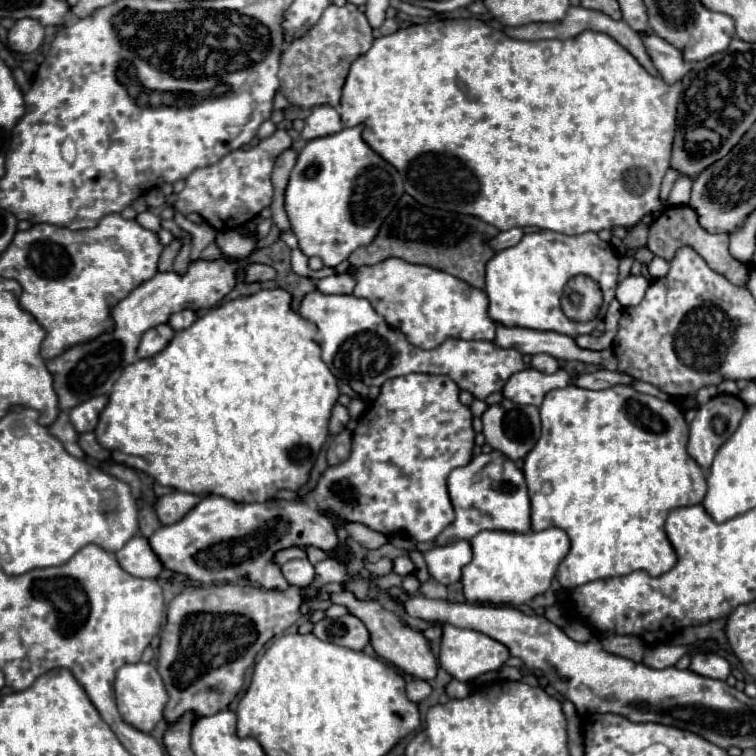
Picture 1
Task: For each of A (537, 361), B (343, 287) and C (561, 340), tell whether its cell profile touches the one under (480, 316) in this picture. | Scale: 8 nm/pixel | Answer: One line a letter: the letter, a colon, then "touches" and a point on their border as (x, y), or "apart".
A: apart
B: touches (355, 282)
C: touches (495, 331)

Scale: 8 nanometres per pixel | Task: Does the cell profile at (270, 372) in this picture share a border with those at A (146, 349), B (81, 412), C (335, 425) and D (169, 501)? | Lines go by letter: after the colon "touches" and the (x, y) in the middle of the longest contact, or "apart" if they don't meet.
A: touches (159, 351)
B: touches (100, 412)
C: touches (329, 419)
D: touches (188, 492)

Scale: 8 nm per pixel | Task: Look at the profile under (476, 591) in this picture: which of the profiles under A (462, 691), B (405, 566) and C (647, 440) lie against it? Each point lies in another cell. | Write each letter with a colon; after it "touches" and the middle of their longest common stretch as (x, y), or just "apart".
A: apart
B: apart
C: touches (568, 539)

